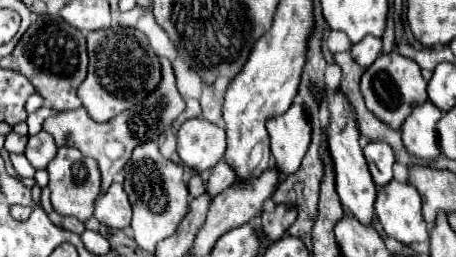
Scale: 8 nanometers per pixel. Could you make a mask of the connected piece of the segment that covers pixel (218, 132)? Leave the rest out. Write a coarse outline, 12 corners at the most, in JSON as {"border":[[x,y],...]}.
{"border":[[204,118],[176,132],[182,164],[212,170],[226,150],[224,128]]}

